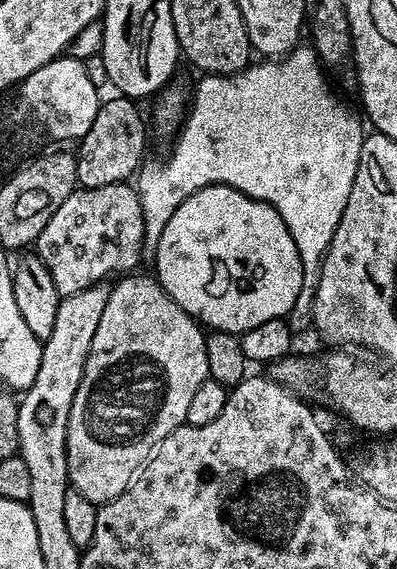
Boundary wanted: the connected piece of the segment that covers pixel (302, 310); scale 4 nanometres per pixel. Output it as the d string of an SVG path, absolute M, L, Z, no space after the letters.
M300 44L291 54L283 60L260 60L260 63L249 64L245 70L240 70L236 74L204 74L201 82L197 84L196 91L193 89L190 94L190 105L186 111L186 117L171 143L172 155L159 166L158 163L149 161L141 165L138 171L138 193L140 203L142 204L142 216L144 220L144 254L148 256L155 255L158 236L162 236L162 228L166 228L166 223L170 221L170 216L182 200L186 200L194 192L198 192L207 186L233 186L236 193L245 194L251 198L257 198L259 202L270 204L282 216L290 236L294 236L294 244L298 244L298 256L304 265L304 286L298 292L298 300L294 300L294 308L287 316L287 324L292 329L293 335L300 336L307 330L313 329L312 324L312 301L316 285L320 279L320 266L324 262L324 254L328 251L330 240L342 220L342 212L346 208L346 200L350 200L350 188L354 184L354 176L358 172L360 163L360 153L362 144L366 137L366 130L360 127L360 122L332 95L332 90L328 87L329 79L326 77L326 71L320 65L320 60L316 56L316 51L311 45Z

